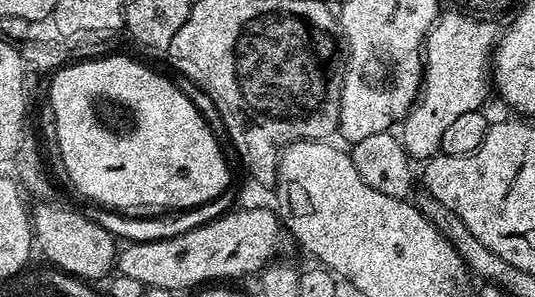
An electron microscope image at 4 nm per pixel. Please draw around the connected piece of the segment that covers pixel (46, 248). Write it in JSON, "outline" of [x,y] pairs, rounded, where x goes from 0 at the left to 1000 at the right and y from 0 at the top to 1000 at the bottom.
{"outline":[[[90,677],[77,680],[69,710],[56,724],[65,828],[92,872],[99,902],[112,902],[159,946],[200,943],[211,923],[221,855],[221,818],[213,795],[168,741],[155,707],[133,710],[127,697],[95,697]]]}

